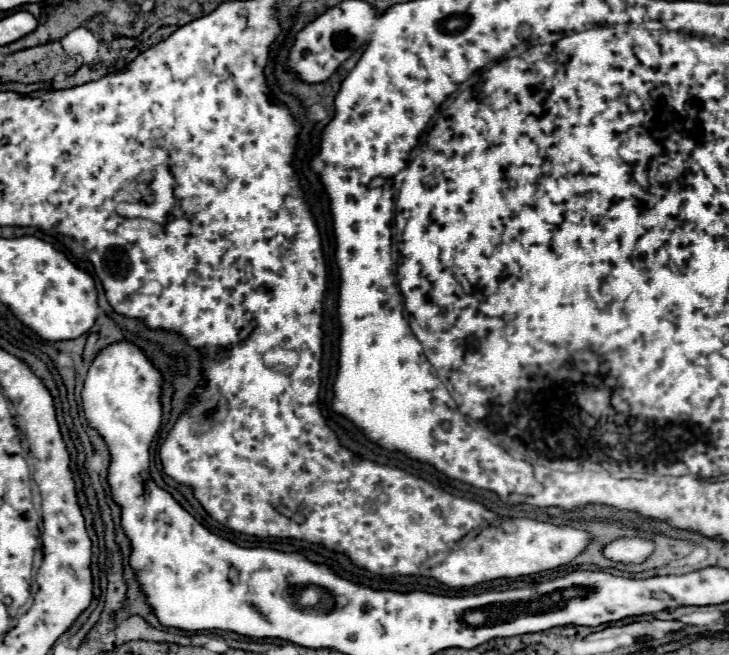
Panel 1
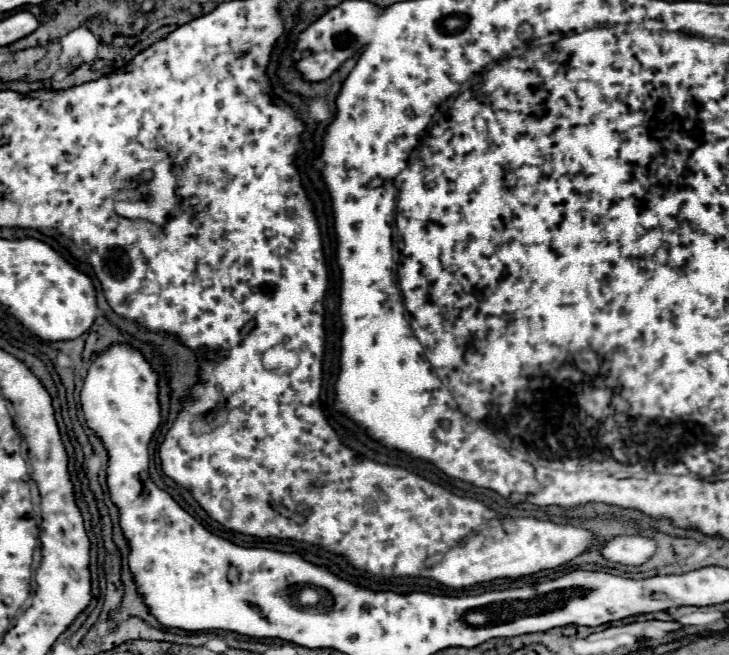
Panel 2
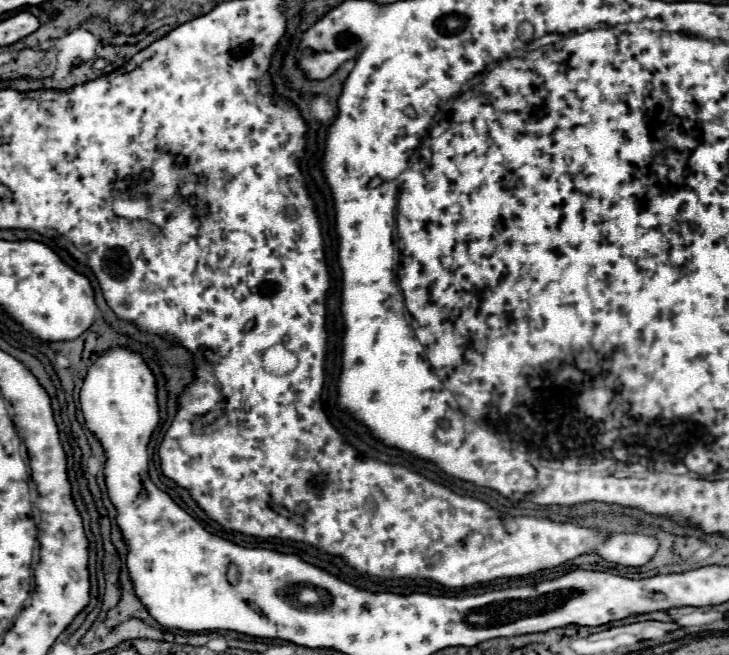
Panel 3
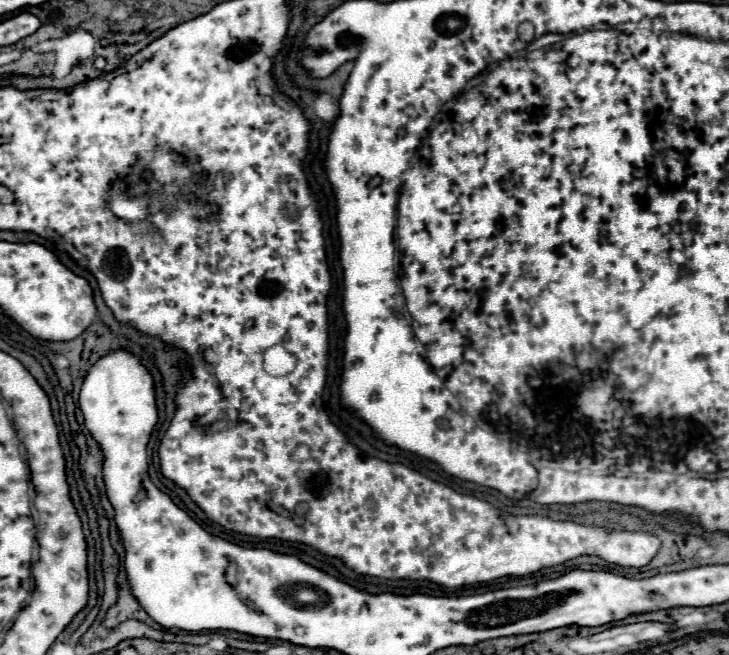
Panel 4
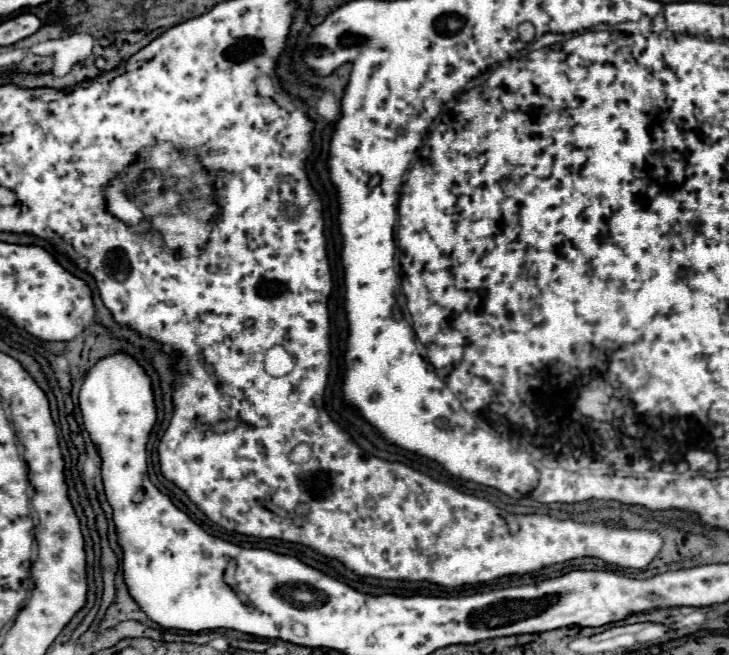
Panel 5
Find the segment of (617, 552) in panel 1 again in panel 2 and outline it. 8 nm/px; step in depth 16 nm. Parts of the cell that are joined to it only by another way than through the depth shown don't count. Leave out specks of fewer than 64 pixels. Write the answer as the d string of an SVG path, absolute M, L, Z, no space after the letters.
M618 536L600 546L604 558L620 564L644 564L656 550L656 542L644 536Z

